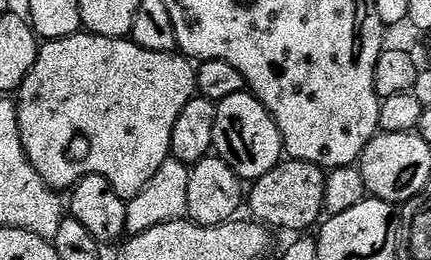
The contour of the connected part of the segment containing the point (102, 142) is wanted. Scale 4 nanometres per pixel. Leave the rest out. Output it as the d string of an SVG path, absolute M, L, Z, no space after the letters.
M79 33L67 39L51 39L41 44L38 60L23 81L16 95L18 105L18 120L20 121L20 137L24 141L24 149L28 153L28 161L40 173L40 177L49 187L55 189L73 188L84 177L99 175L104 177L120 193L124 200L134 199L160 173L160 165L164 165L166 159L171 158L170 142L172 141L172 129L176 125L176 117L180 117L180 109L188 105L188 101L196 95L196 67L191 60L181 53L169 51L168 53L152 53L148 49L140 49L129 38L109 39L89 33Z

